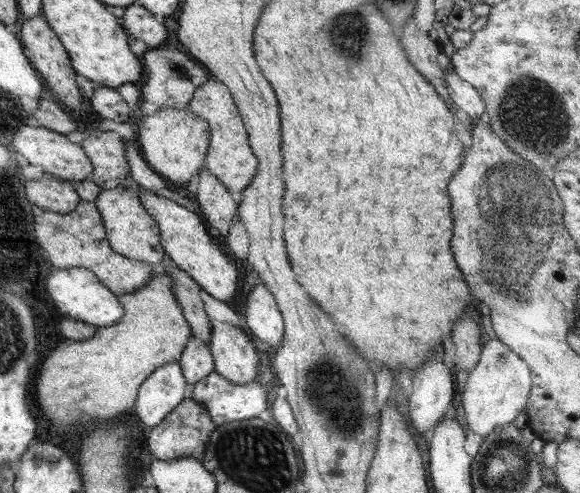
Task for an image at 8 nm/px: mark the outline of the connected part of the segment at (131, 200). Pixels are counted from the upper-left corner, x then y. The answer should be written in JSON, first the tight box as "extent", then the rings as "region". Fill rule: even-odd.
{"extent":[94,177,165,268],"region":[[[131,177],[126,178],[114,189],[103,189],[94,203],[102,216],[102,223],[106,228],[106,240],[110,242],[112,250],[126,258],[143,261],[159,268],[164,261],[165,253],[162,249],[158,223],[142,206],[140,200],[142,189],[143,187]]]}

